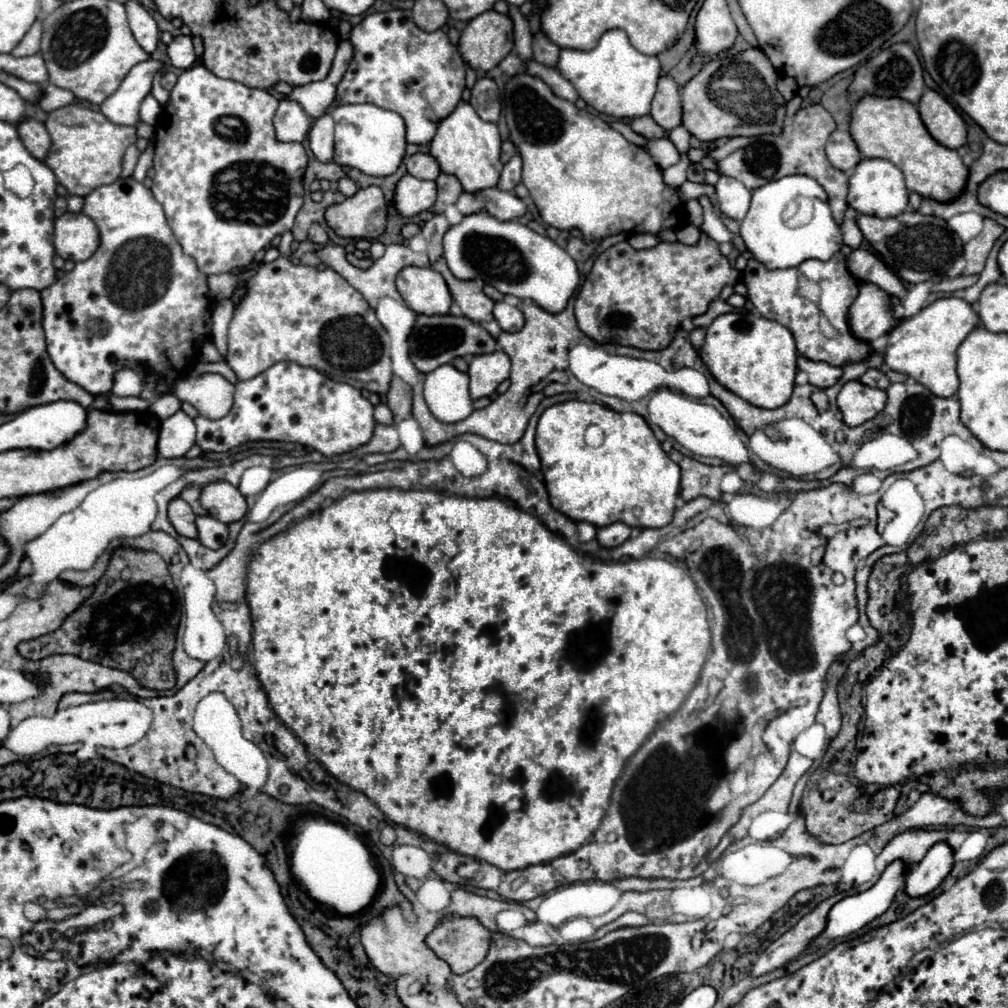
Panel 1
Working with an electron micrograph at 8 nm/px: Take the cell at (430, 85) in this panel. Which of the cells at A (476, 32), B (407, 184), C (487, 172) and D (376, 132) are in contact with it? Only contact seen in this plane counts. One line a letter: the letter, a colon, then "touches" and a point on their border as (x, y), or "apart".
A: touches (460, 55)
B: apart
C: touches (443, 119)
D: touches (385, 109)

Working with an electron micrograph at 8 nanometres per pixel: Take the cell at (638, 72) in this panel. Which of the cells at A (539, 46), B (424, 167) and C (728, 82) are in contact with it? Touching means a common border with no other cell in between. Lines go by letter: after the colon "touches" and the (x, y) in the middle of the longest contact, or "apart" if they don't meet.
A: touches (558, 58)
B: apart
C: apart

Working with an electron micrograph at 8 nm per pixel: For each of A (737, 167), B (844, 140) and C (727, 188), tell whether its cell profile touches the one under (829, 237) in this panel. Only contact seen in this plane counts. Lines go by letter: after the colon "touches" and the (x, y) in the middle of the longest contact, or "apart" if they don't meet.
A: touches (815, 181)
B: apart
C: touches (749, 205)

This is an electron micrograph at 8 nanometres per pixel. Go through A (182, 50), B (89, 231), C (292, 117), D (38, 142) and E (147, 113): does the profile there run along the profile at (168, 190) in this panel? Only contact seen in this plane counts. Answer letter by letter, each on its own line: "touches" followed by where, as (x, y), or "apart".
A: touches (188, 67)
B: apart
C: touches (274, 130)
D: apart
E: touches (159, 116)

